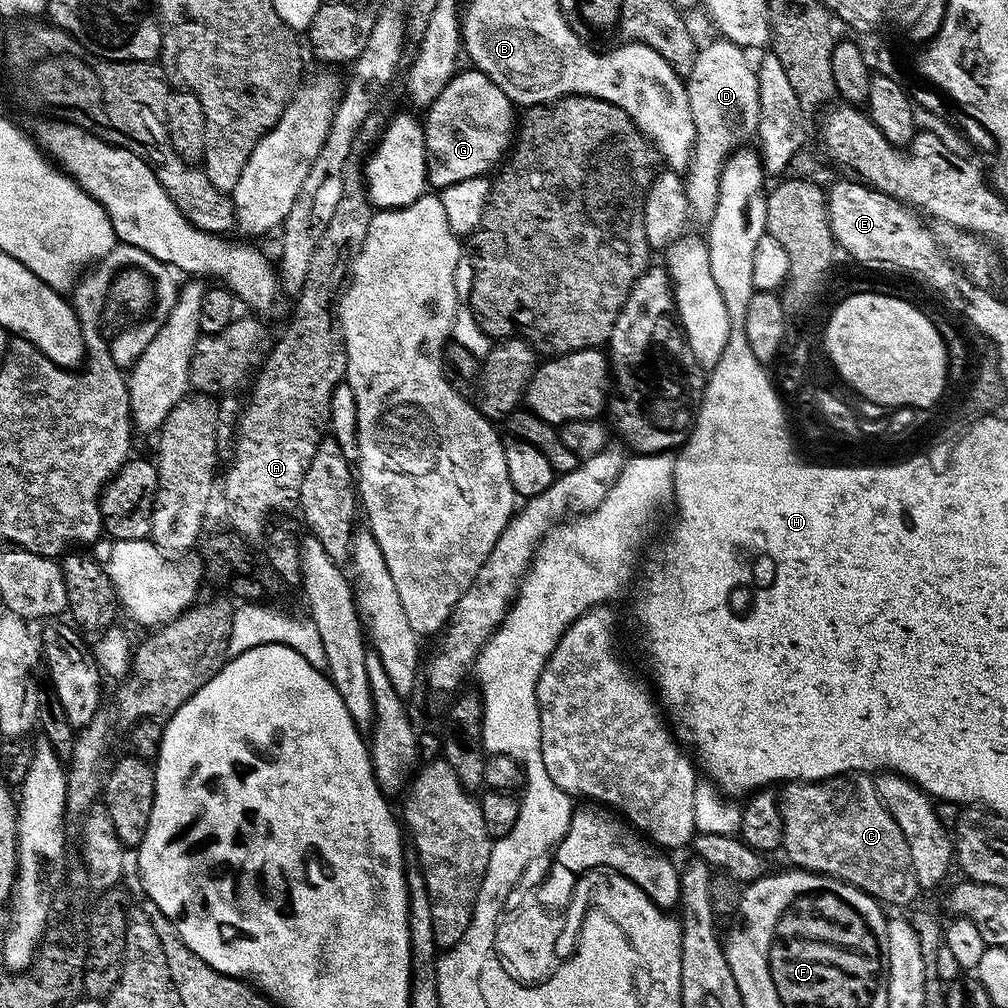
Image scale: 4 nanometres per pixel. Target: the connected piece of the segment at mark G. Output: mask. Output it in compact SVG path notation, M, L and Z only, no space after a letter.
M475 68L457 71L427 107L423 128L427 152L427 183L443 190L450 185L484 176L503 159L512 142L514 106L488 75Z

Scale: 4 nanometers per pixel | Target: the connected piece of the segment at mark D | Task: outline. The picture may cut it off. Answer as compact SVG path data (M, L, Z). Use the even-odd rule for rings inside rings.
M723 38L704 45L697 51L694 66L688 72L685 88L690 104L691 118L694 120L695 148L692 160L686 170L687 200L693 219L707 224L712 220L717 208L720 171L731 153L743 147L759 131L761 120L761 98L758 94L758 82L755 67L750 66L745 49Z

